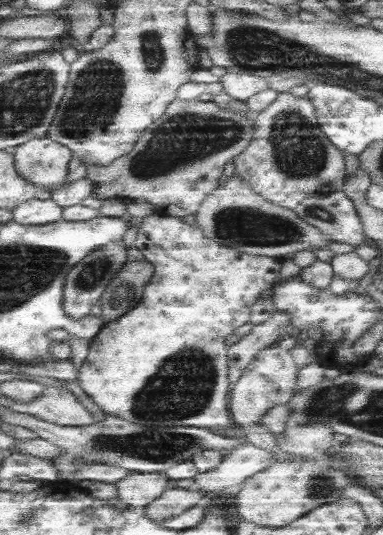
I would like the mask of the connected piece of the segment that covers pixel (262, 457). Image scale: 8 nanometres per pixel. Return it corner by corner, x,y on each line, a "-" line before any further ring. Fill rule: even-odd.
244,442
235,448
232,454
228,454
228,452
225,454
218,469
208,473
198,473
193,479
196,486
191,486
191,488
204,490
204,492
232,490
230,493
238,494
246,479
258,475
258,472
268,470
275,462
272,451

